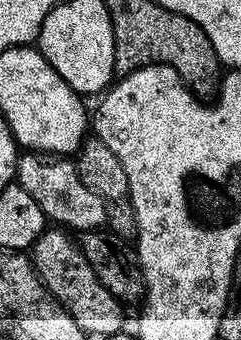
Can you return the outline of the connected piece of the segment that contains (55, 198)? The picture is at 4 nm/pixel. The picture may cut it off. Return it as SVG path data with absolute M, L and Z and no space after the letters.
M29 150L23 151L18 157L16 165L16 182L24 190L28 190L28 195L34 199L36 206L40 206L40 210L46 215L47 221L56 223L66 230L75 230L79 233L98 230L107 223L108 220L108 205L102 199L100 194L96 194L92 189L82 181L78 173L78 165L70 158L47 158L45 155L32 152Z

